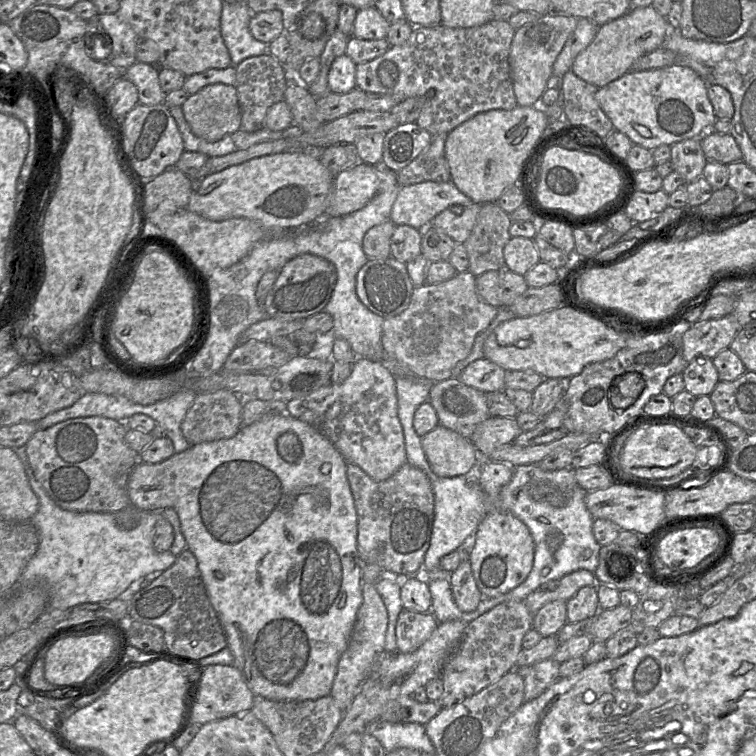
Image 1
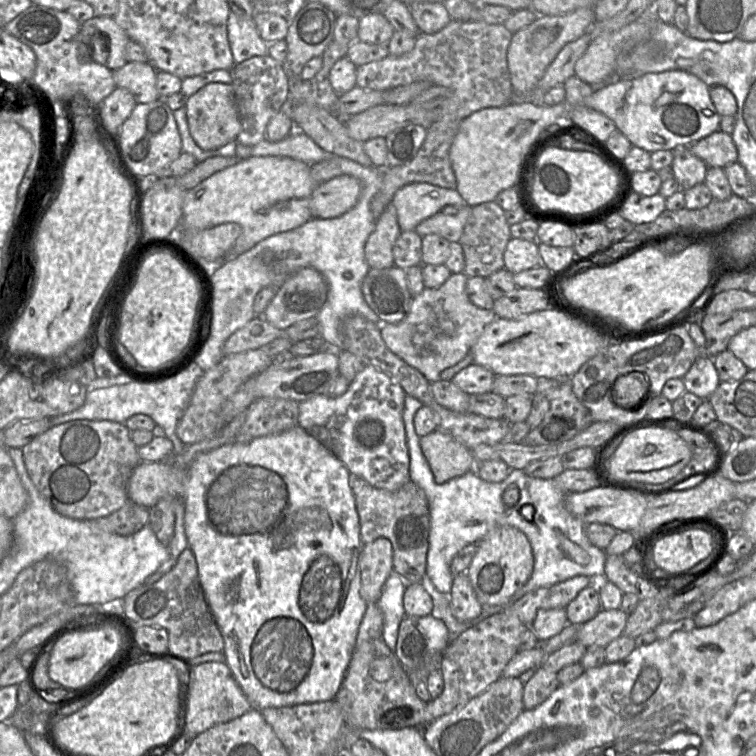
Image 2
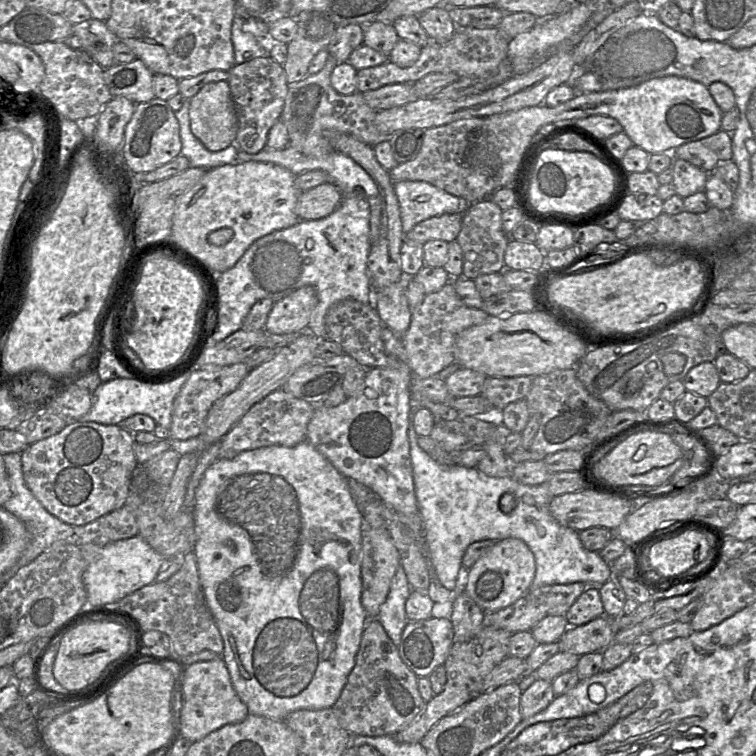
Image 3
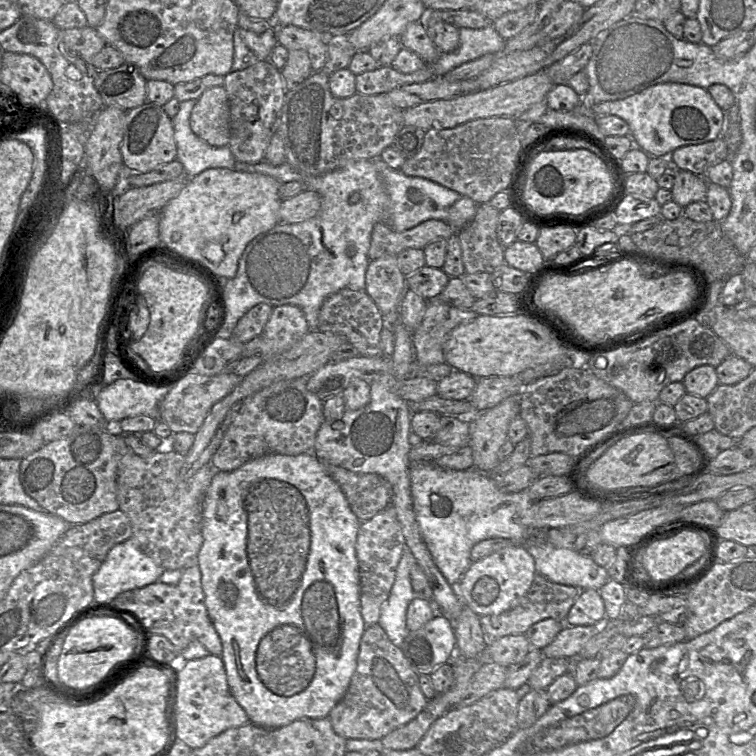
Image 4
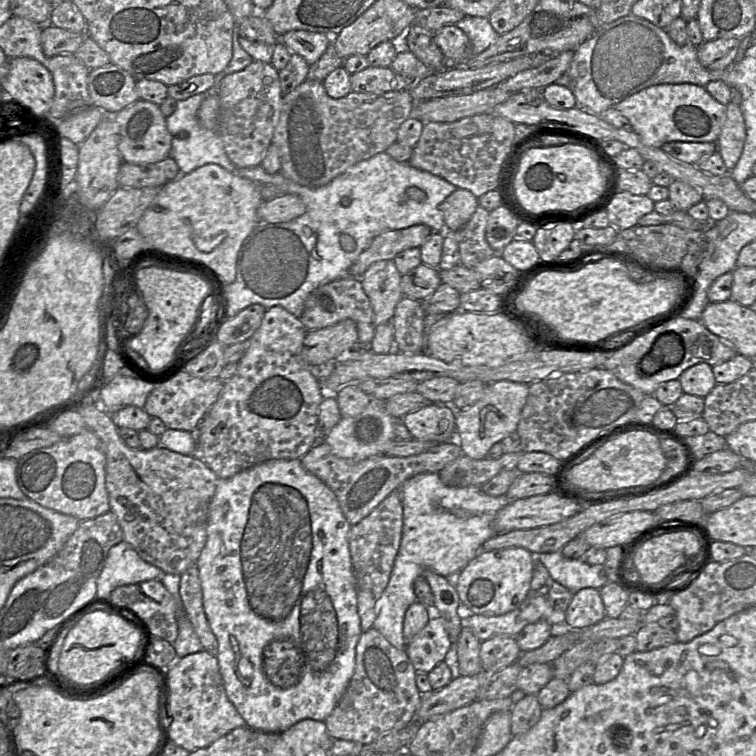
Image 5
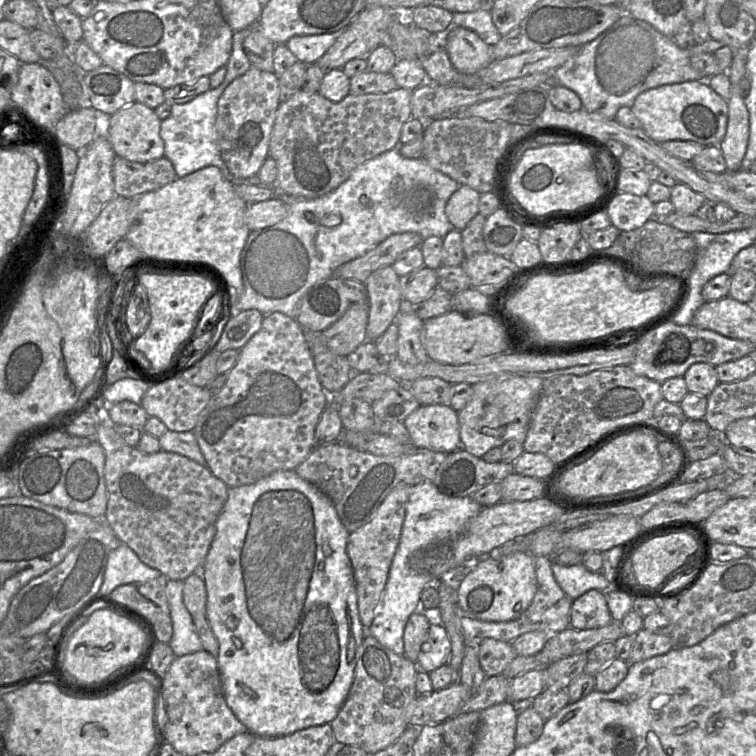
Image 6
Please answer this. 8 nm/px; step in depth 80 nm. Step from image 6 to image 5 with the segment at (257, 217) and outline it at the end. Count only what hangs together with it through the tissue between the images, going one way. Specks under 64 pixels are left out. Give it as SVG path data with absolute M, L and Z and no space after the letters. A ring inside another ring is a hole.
M294 194L263 201L257 210L259 223L283 223L298 218L306 212L302 199Z

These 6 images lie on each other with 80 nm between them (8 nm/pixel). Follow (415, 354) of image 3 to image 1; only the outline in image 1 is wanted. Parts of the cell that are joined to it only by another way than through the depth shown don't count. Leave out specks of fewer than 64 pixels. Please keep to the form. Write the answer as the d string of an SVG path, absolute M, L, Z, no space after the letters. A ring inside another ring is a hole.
M471 272L457 273L455 277L438 284L423 284L414 287L408 307L400 314L385 319L382 327L381 343L389 357L410 369L417 377L434 383L450 379L453 368L471 352L478 334L483 332L499 312L478 295L476 276Z

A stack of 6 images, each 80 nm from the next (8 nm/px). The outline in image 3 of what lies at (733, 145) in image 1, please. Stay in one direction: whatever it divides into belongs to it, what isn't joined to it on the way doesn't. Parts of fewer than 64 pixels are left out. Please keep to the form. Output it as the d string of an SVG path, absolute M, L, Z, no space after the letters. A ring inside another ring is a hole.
M721 129L706 138L683 144L671 154L673 160L682 159L712 173L718 164L732 160L731 134Z

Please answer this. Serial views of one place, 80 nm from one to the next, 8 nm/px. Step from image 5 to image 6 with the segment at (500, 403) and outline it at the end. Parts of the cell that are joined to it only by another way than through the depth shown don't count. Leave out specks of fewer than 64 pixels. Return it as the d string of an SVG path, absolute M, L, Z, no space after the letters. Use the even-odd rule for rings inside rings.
M500 376L473 385L473 395L467 405L457 412L461 448L481 458L494 447L502 447L508 440L524 443L533 410L539 400L544 380L538 377Z

